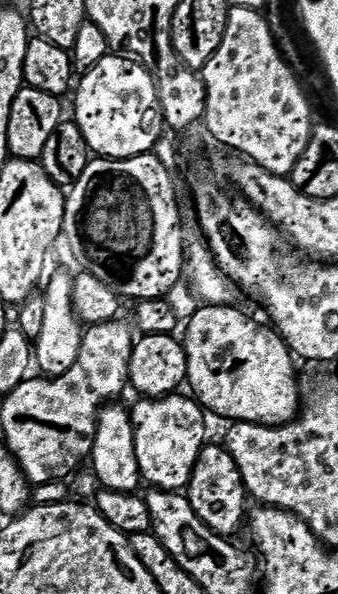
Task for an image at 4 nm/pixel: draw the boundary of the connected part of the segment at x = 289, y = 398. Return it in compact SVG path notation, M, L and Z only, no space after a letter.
M202 306L185 325L186 379L198 404L229 422L288 424L300 412L295 357L273 327L249 320L238 306Z

